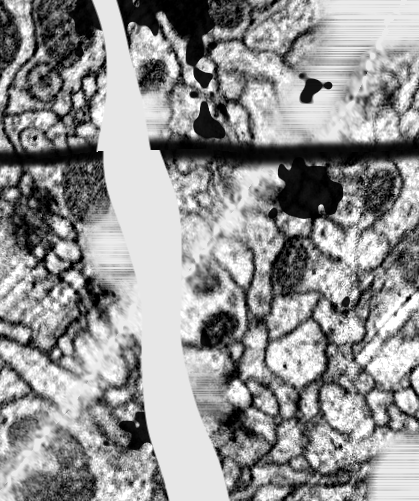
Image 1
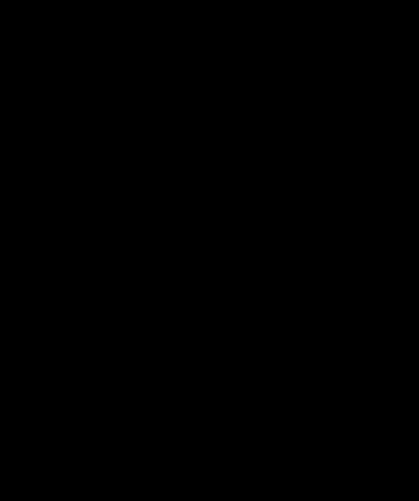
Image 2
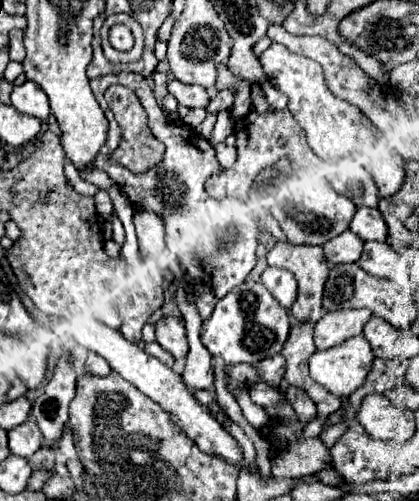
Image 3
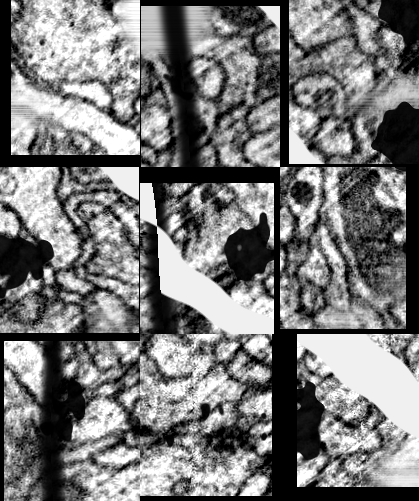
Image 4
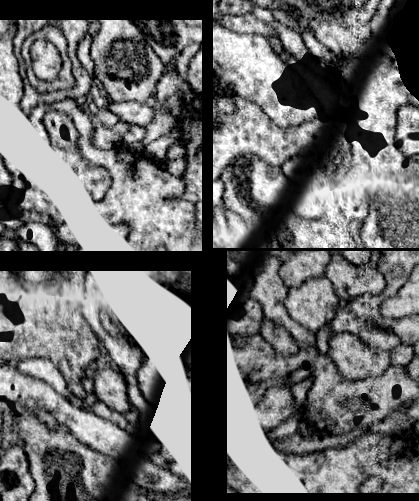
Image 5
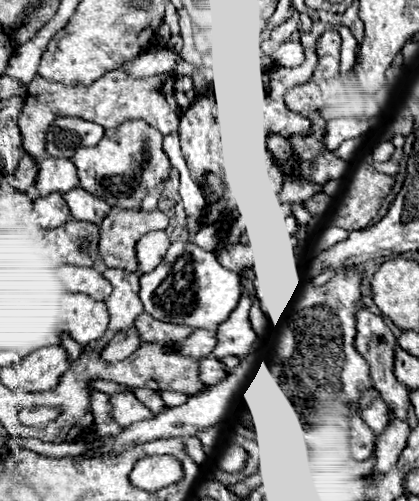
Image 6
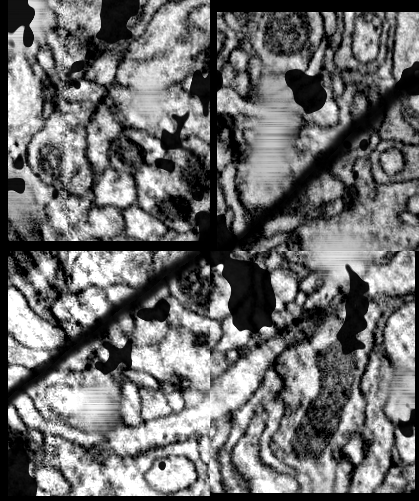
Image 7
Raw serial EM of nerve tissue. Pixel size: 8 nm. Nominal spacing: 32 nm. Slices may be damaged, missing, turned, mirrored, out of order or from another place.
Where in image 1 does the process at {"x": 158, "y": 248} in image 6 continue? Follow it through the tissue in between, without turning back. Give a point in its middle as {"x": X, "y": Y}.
{"x": 238, "y": 259}

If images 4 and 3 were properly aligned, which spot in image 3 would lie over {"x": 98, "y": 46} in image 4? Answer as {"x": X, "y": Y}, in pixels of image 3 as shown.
{"x": 91, "y": 284}

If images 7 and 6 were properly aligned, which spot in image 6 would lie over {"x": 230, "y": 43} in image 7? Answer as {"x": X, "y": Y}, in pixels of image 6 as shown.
{"x": 165, "y": 3}

